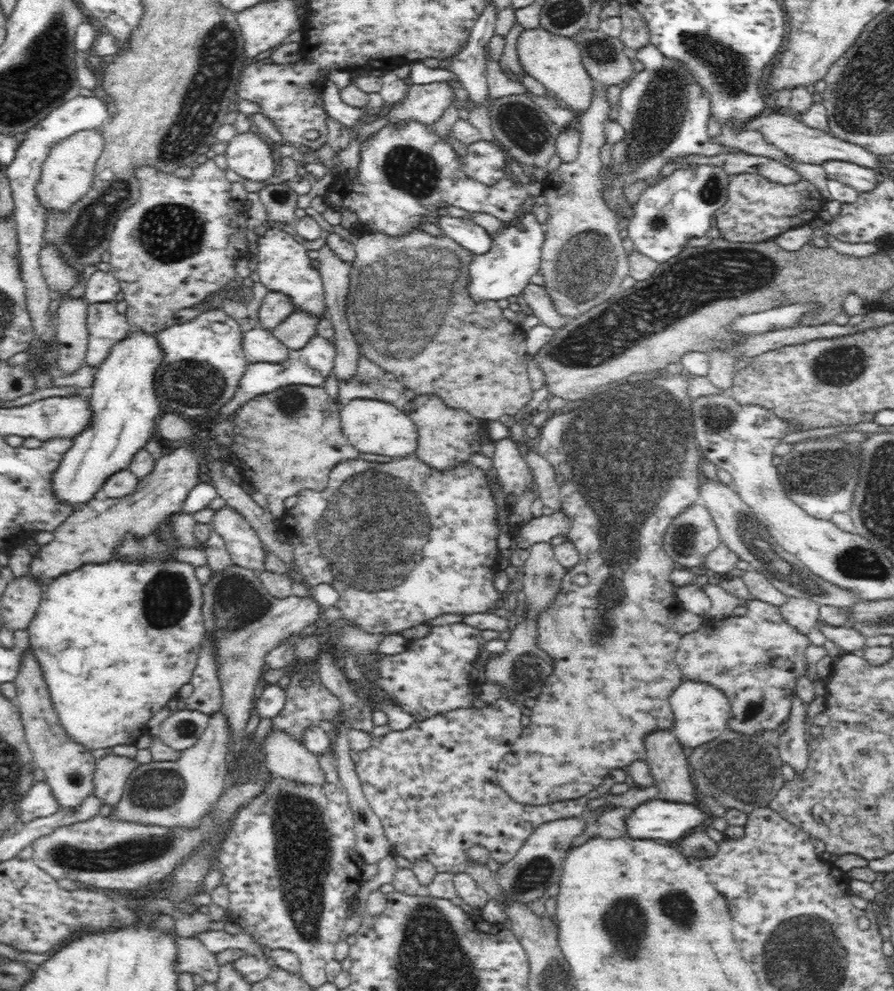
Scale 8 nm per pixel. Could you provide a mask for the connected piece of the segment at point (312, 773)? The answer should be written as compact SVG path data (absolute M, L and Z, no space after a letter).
M280 729L269 730L264 735L266 738L259 750L264 754L265 766L272 777L314 785L325 783L317 756L304 744Z

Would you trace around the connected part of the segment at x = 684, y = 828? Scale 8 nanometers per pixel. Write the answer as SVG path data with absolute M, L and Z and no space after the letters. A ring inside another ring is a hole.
M650 797L646 802L631 809L631 813L625 820L625 832L626 836L633 839L678 841L687 836L693 828L704 827L702 824L704 820L706 820L706 815L696 803L677 803Z

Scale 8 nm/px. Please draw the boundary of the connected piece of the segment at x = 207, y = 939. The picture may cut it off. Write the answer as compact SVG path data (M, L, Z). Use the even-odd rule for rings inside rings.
M209 930L198 934L196 937L200 944L204 944L204 947L210 954L220 954L224 950L236 949L244 950L247 955L261 956L262 944L254 941L252 936L241 932L239 934L228 934L228 932L218 930Z

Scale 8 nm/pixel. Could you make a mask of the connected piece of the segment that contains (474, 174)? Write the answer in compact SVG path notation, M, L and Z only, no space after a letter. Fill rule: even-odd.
M482 139L468 144L463 161L466 175L484 185L496 185L506 176L506 153L498 143Z

